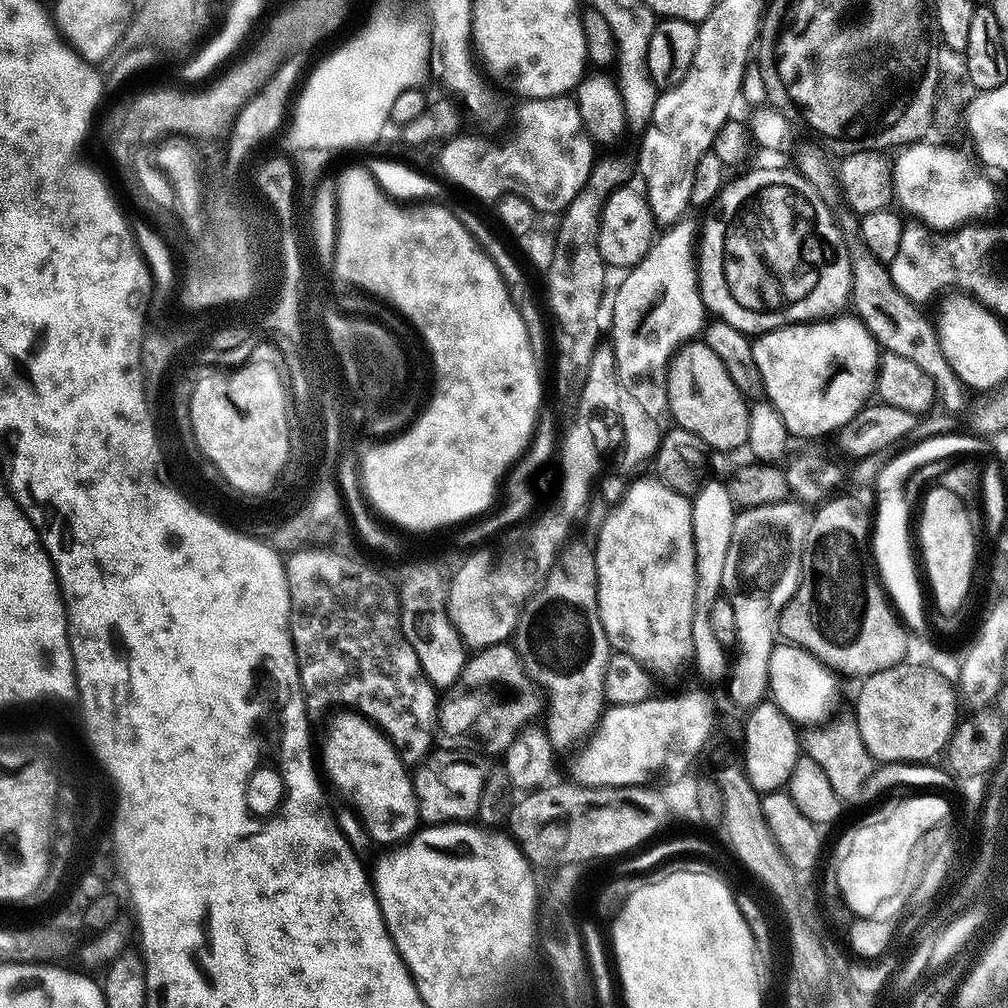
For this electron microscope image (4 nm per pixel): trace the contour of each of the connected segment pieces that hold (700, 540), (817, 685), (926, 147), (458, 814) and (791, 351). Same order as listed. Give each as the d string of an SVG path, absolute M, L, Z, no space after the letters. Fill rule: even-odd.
M716 480L706 483L695 493L692 503L692 529L694 530L695 548L695 588L694 615L691 619L692 666L695 666L699 678L708 683L718 683L730 668L726 658L726 646L715 637L710 614L714 602L721 597L723 567L726 566L726 551L733 536L733 518L736 504L731 489Z
M777 643L776 649L770 654L768 691L771 703L776 704L782 714L801 725L817 725L829 715L827 712L836 700L836 680L838 681L837 673L814 658L814 654L802 650L796 644Z
M928 143L909 144L895 153L892 160L895 203L918 214L934 230L952 230L987 217L984 215L996 204L995 186L982 173L975 172L958 149Z
M460 750L433 751L415 765L412 785L416 791L416 801L420 819L425 825L468 822L477 815L479 799L486 775L485 765L463 756Z
M837 314L803 324L789 324L786 328L775 328L773 332L762 332L752 340L752 349L763 395L775 406L778 414L782 414L789 437L801 436L804 440L812 440L827 432L835 433L873 399L882 349L855 315Z

